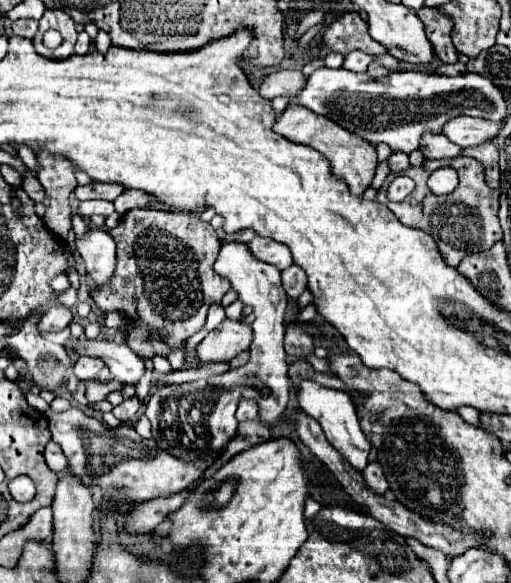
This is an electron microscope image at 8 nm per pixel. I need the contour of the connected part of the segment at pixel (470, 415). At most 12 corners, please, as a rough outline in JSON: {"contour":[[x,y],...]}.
{"contour":[[462,406],[456,412],[469,424],[479,426],[481,412],[471,406]]}

